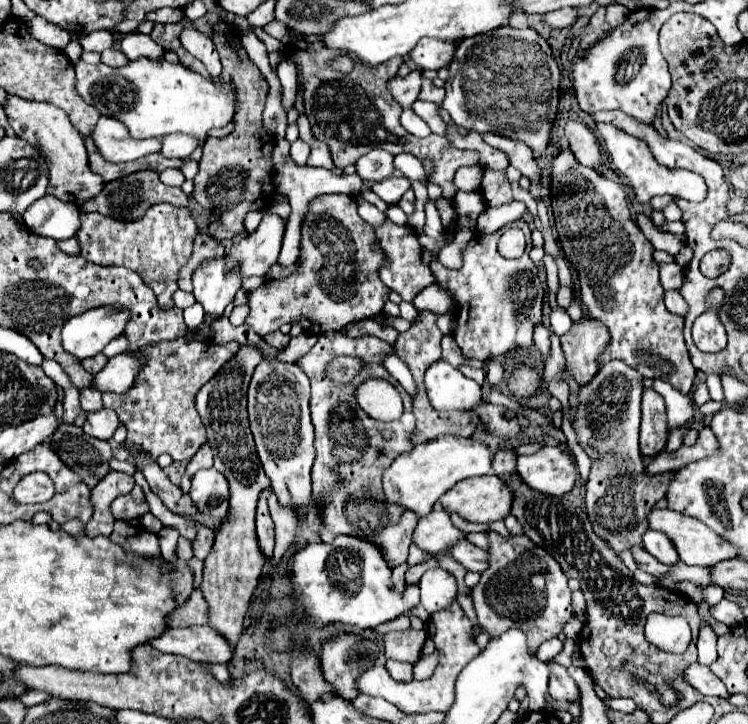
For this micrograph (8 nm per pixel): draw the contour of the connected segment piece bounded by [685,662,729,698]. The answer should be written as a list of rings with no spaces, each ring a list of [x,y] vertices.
[[[699,662],[691,664],[685,670],[685,680],[705,696],[721,696],[721,698],[729,696],[723,682],[715,678],[715,674],[709,670],[709,666],[701,666]]]

